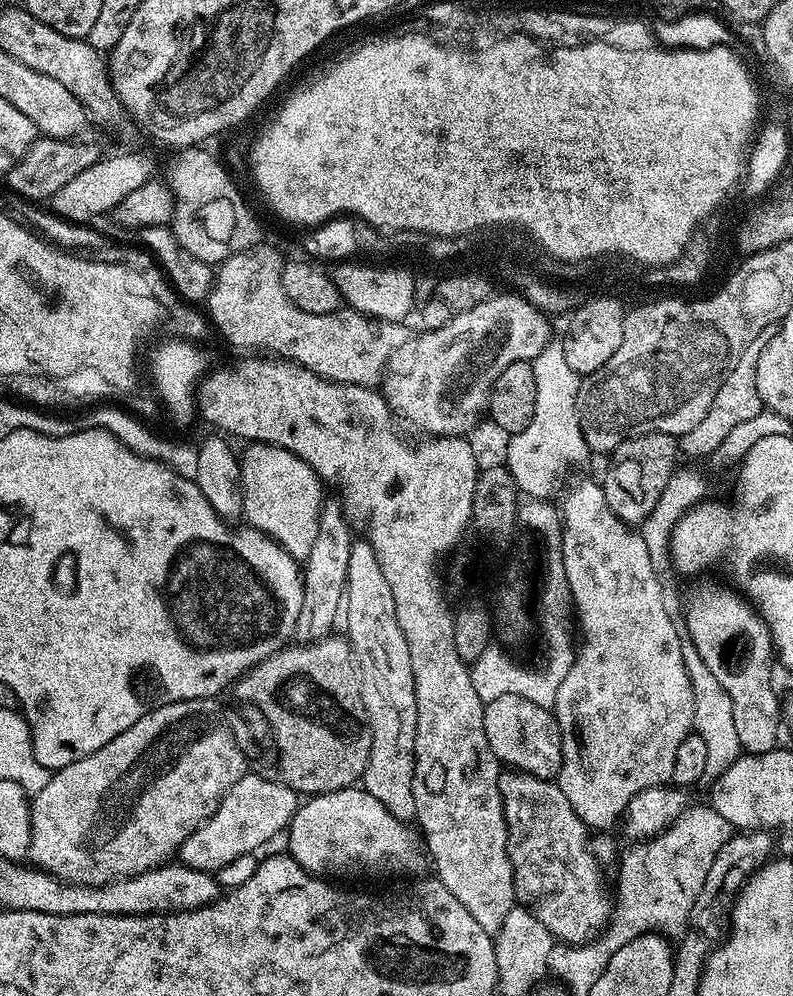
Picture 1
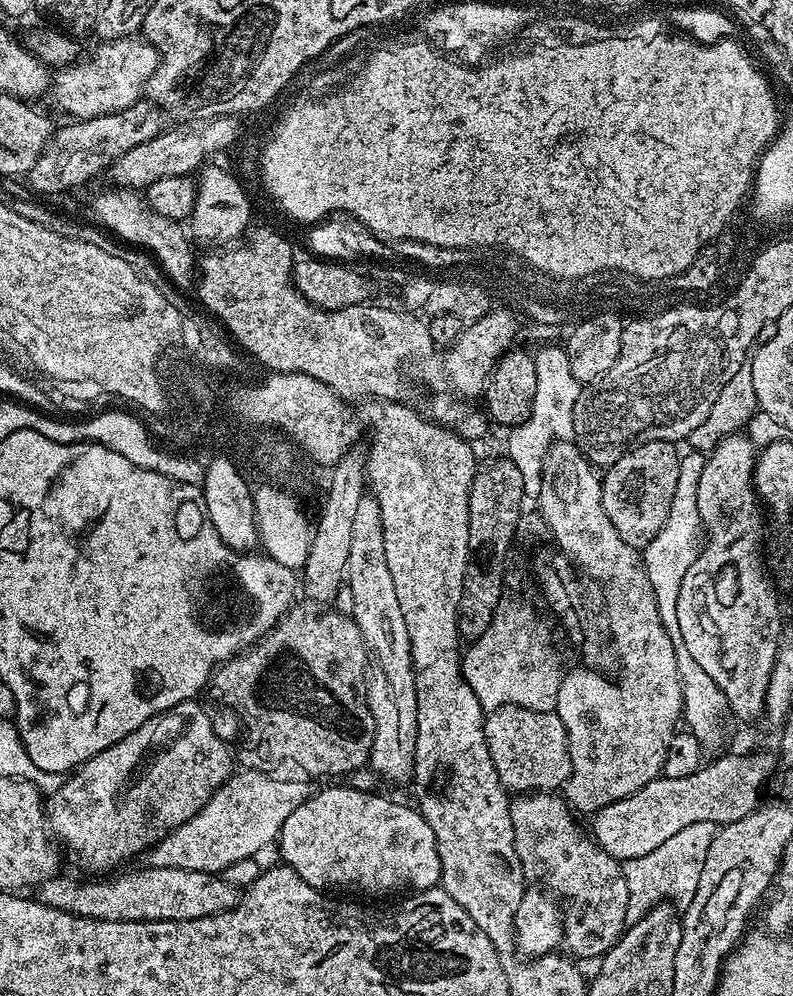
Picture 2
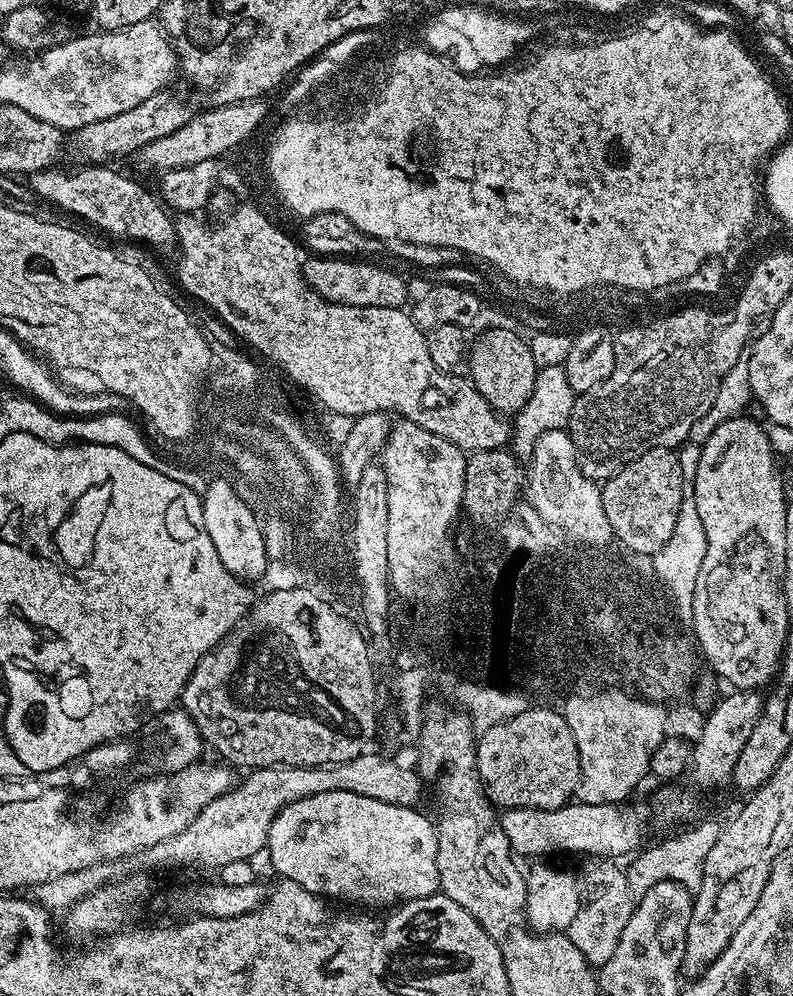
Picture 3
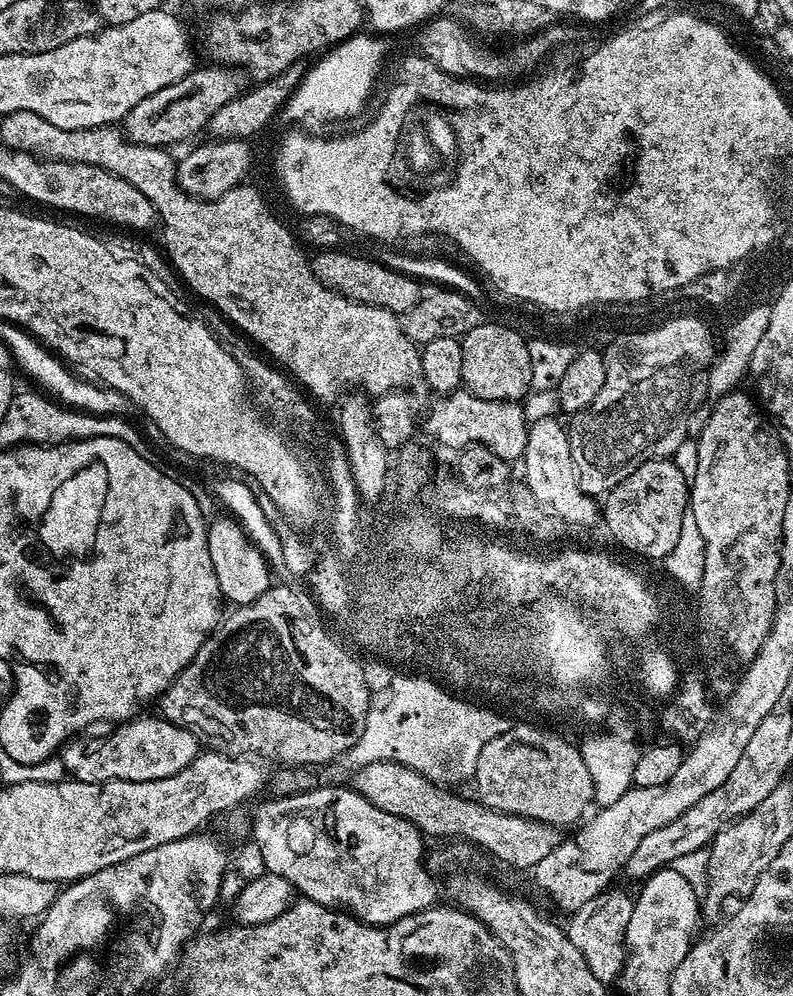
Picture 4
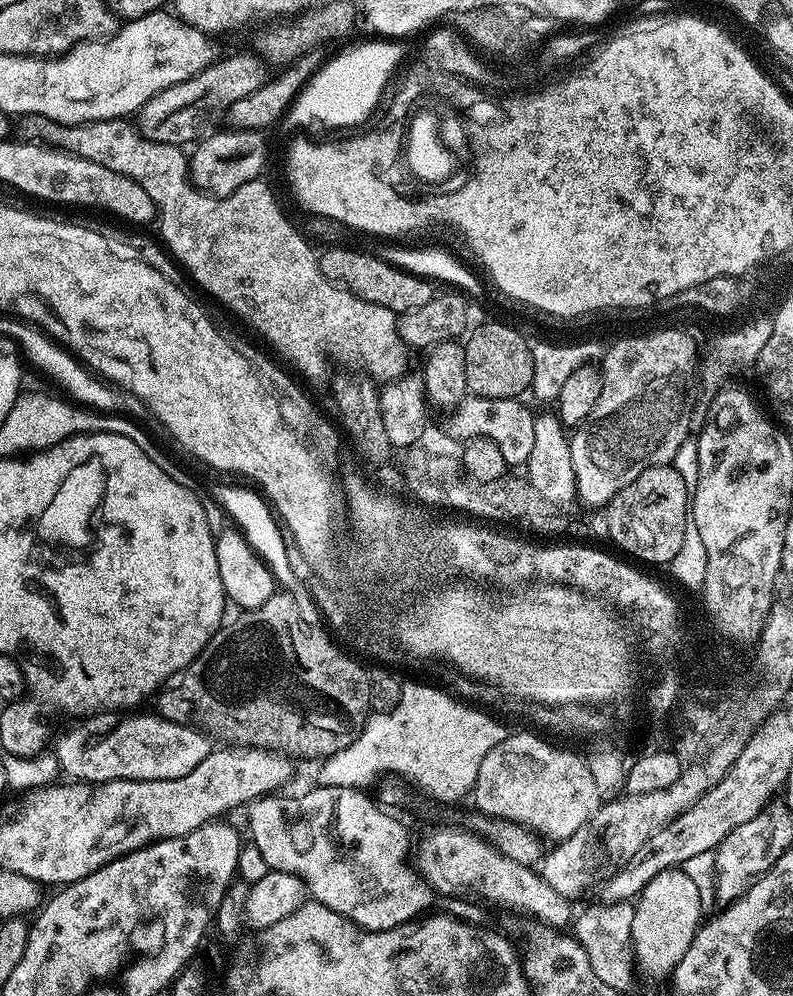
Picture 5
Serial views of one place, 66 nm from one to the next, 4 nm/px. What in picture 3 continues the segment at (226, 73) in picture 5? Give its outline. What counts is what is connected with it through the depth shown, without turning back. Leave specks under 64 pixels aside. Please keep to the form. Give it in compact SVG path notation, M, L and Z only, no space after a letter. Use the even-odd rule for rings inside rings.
M172 90L150 94L146 102L138 102L131 110L123 114L114 114L114 118L102 118L102 122L90 122L90 126L75 129L70 136L70 144L76 147L85 165L103 165L111 156L128 156L139 153L142 146L155 142L157 138L166 138L174 134L181 126L186 126L194 114L194 107L188 100L175 96Z

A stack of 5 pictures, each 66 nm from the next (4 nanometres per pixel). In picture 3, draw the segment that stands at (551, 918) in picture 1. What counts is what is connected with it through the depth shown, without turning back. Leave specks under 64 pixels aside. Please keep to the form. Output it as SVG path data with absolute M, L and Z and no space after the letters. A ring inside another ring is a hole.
M600 862L592 872L592 893L587 893L581 903L577 916L570 922L566 934L578 950L588 960L589 965L603 966L618 950L618 938L622 938L622 930L626 930L626 922L630 922L630 914L636 908L636 900L630 890L627 871L623 867L615 868L615 863Z

